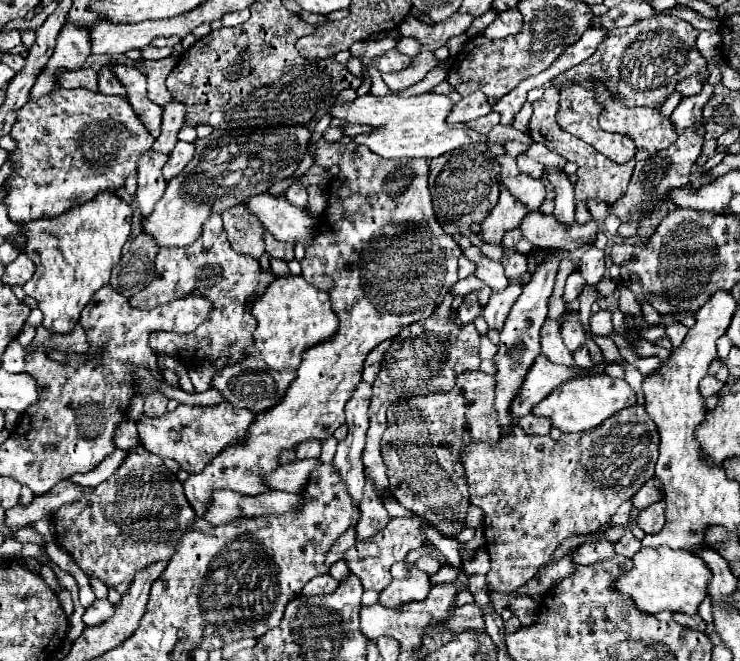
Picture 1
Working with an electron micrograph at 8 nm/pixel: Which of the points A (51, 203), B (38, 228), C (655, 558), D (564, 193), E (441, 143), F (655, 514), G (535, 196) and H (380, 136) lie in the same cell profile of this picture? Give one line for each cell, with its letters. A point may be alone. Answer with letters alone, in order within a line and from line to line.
A
B
C
D
E H
F
G

